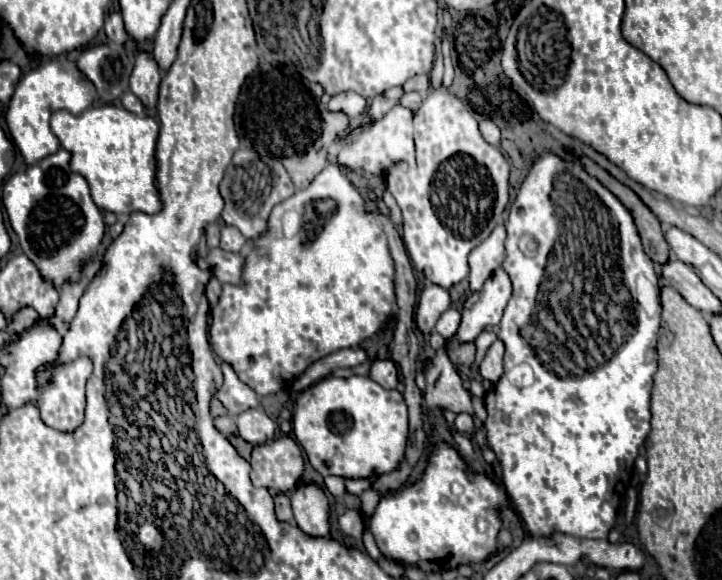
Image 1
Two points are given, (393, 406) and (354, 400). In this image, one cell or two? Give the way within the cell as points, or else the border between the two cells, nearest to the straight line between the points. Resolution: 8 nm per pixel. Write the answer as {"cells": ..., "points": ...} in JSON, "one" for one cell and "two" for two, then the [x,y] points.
{"cells":"one","points":[[390,408]]}

